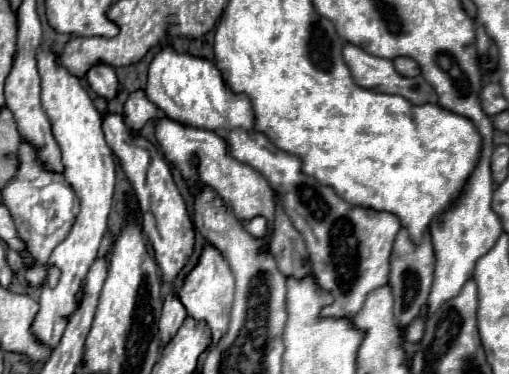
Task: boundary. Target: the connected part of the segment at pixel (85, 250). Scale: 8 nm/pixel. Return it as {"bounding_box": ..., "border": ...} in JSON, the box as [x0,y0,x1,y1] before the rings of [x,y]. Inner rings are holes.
{"bounding_box":[30,48,114,350],"border":[[[38,48],[36,64],[38,64],[40,88],[42,88],[40,102],[52,124],[52,134],[62,150],[64,178],[72,184],[80,200],[80,212],[74,228],[54,248],[48,260],[50,266],[56,266],[60,270],[58,286],[50,288],[48,284],[42,284],[42,292],[38,300],[40,308],[30,328],[30,332],[38,342],[54,350],[64,334],[68,316],[76,310],[76,294],[80,290],[82,280],[86,278],[90,264],[96,260],[100,240],[108,230],[108,212],[110,212],[112,194],[114,194],[114,154],[104,140],[102,116],[94,108],[82,80],[70,74],[62,64],[58,64],[58,54],[54,54],[52,48]]]}

